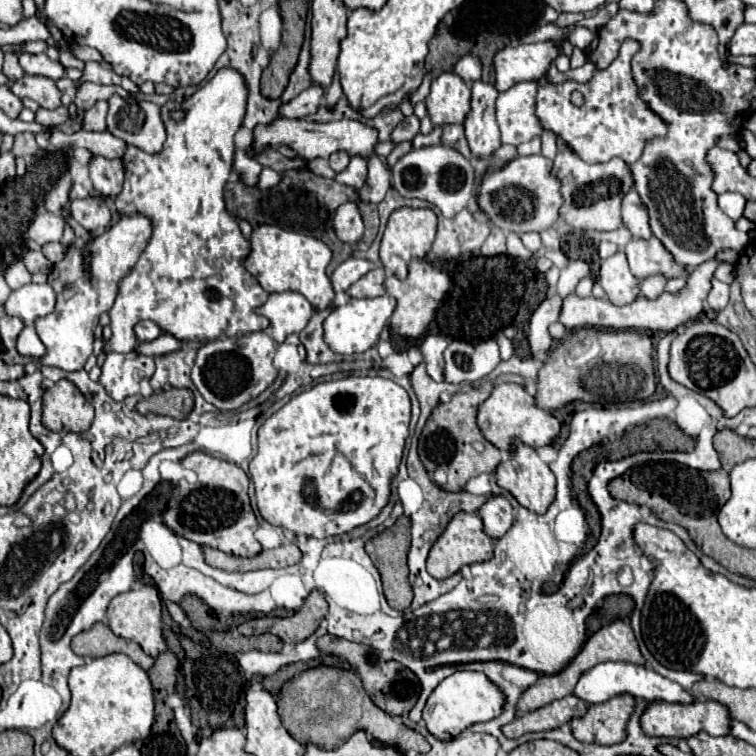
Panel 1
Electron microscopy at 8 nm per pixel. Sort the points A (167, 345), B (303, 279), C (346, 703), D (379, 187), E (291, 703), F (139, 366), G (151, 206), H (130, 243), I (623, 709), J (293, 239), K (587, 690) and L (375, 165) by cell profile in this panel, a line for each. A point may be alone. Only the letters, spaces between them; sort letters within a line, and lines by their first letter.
A
B J
C E
D L
F
G
H
I
K

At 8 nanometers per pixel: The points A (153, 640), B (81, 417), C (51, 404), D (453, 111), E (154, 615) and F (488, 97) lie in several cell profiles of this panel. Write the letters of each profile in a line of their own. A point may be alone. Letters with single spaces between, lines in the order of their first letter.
A E
B C
D
F

